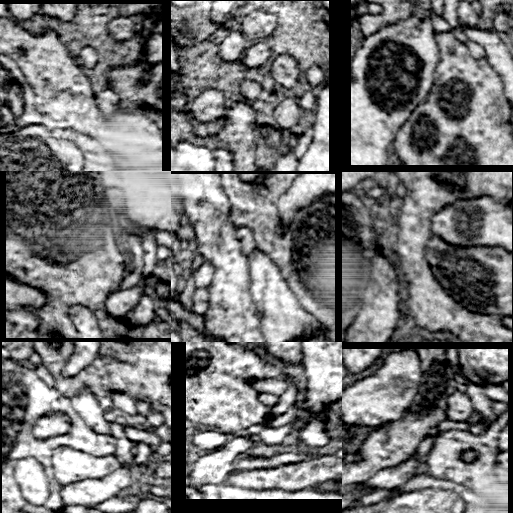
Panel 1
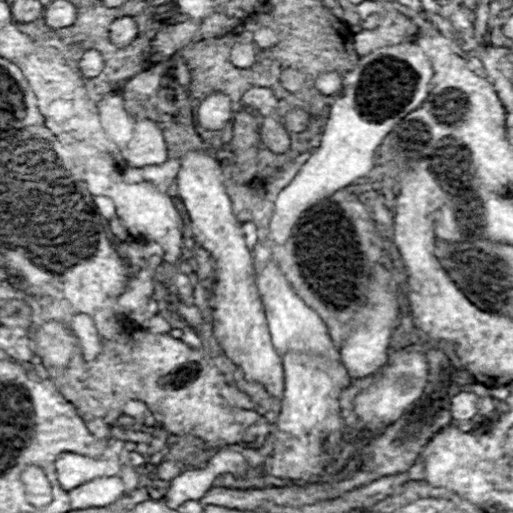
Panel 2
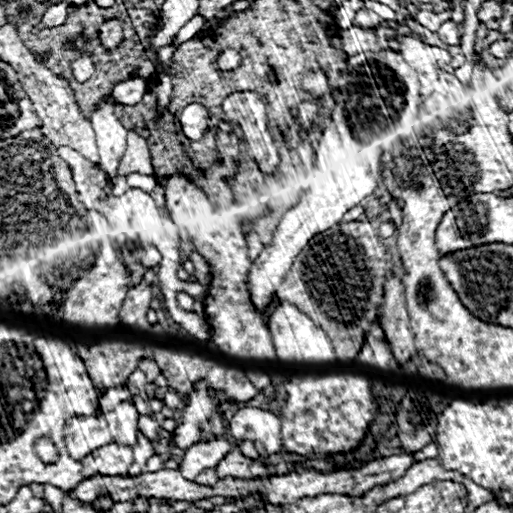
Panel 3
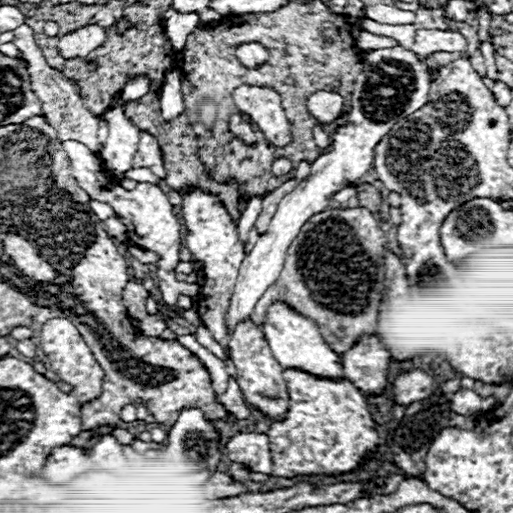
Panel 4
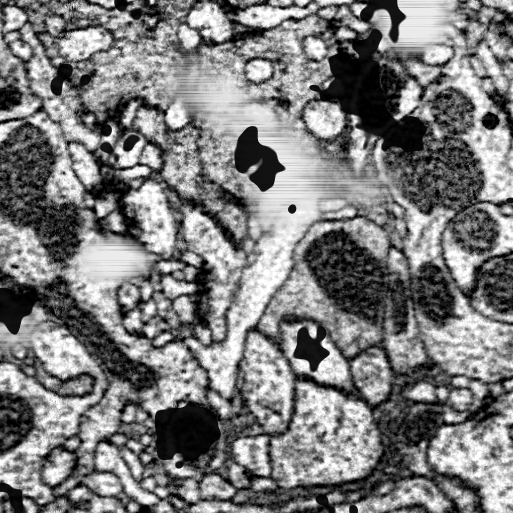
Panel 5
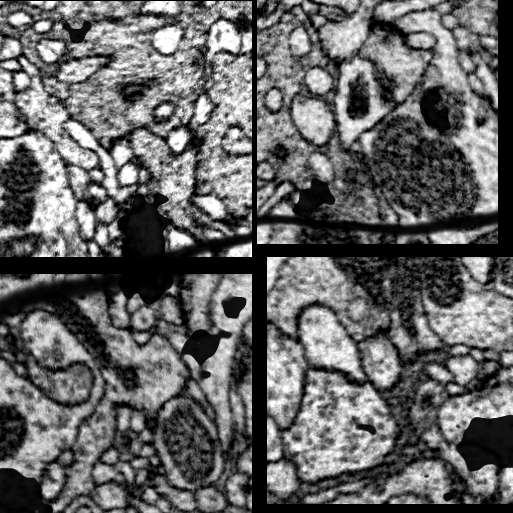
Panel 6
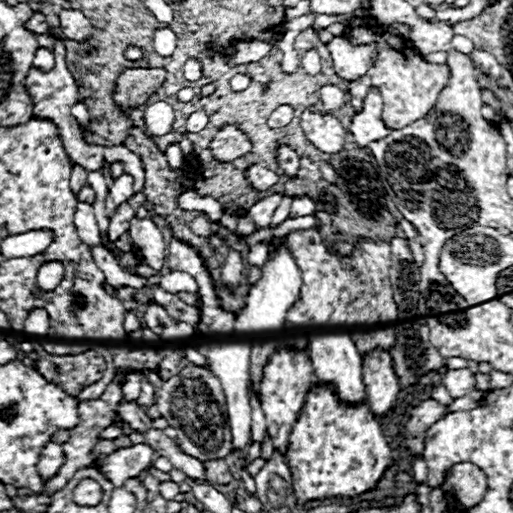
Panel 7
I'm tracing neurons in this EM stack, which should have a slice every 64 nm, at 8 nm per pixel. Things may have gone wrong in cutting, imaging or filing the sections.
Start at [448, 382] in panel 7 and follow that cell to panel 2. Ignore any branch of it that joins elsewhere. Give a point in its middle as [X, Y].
[464, 406]

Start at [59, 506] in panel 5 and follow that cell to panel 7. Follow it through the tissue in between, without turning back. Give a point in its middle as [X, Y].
[38, 505]

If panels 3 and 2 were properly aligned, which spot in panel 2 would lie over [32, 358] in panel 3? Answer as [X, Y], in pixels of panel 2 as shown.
[21, 400]

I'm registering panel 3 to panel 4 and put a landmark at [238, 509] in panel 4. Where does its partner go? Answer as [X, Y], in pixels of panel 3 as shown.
[249, 491]

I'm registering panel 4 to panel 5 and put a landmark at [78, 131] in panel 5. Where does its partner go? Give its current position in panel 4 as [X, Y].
[74, 133]

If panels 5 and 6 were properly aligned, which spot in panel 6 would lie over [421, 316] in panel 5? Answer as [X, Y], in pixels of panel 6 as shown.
[425, 290]

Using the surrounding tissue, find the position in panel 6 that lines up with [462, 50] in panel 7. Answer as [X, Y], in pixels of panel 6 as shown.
[451, 31]

